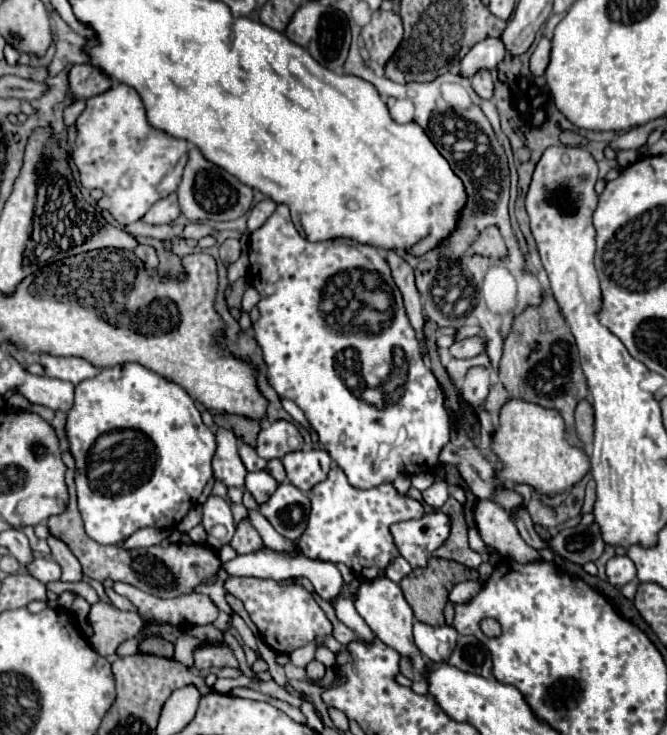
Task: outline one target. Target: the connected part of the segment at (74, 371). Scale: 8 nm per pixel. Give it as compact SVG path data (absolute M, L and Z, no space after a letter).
M41 354L39 364L45 368L45 374L49 378L67 380L73 384L79 384L101 372L99 368L95 368L93 364L89 364L87 360L81 360L81 358L57 358L57 356L49 356L49 354Z

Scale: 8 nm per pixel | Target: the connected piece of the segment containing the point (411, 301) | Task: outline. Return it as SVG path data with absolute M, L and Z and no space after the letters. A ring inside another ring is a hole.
M387 250L387 264L391 268L391 276L397 284L397 288L403 294L405 300L405 308L407 308L407 316L411 320L411 326L415 328L419 340L423 342L423 312L421 312L421 304L419 304L419 292L415 288L415 278L413 278L413 268L401 258L399 252L391 252Z

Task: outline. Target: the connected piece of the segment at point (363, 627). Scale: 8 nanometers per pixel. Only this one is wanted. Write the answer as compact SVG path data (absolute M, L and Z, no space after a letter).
M339 594L331 604L333 604L333 610L335 610L337 618L339 618L345 626L349 626L349 628L351 628L359 638L363 638L365 642L371 642L371 640L373 640L371 628L369 628L369 626L365 624L365 620L357 614L353 602L351 602L347 596Z

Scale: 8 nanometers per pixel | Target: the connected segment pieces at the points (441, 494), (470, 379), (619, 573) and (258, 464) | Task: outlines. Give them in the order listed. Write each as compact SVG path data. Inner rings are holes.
M437 478L437 480L435 480L435 486L431 486L431 488L427 488L427 490L423 492L423 504L439 510L439 508L445 504L445 500L449 498L447 488L449 488L449 486L447 486L441 478Z
M483 366L469 368L461 386L463 400L469 402L471 406L481 406L485 404L487 392L489 392L489 370Z
M615 556L607 562L607 580L617 588L631 582L635 574L637 574L635 564L627 556Z
M239 444L239 456L241 456L241 460L249 472L257 472L257 470L263 470L267 466L267 460L257 456L255 448L251 448L247 444Z

